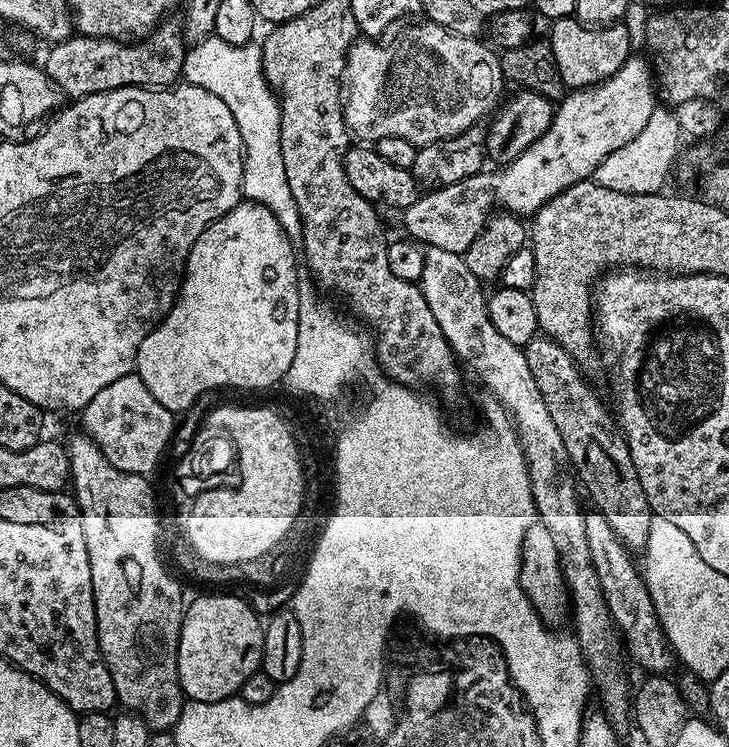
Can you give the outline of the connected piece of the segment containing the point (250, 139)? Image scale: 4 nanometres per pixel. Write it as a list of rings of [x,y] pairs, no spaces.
[[[210,35],[191,45],[190,54],[184,58],[184,72],[193,72],[194,82],[222,98],[238,122],[240,137],[244,143],[244,183],[242,192],[251,203],[265,204],[278,218],[280,229],[290,238],[301,235],[300,215],[286,182],[286,166],[282,166],[282,142],[280,141],[280,101],[264,81],[261,45],[253,42],[237,46],[222,42],[222,38]]]

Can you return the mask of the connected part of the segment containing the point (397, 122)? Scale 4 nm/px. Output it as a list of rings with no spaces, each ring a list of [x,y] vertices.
[[[431,22],[424,24],[412,24],[405,32],[400,32],[393,38],[389,44],[380,44],[376,38],[360,38],[348,50],[348,61],[344,63],[344,79],[342,81],[342,103],[344,106],[344,121],[348,127],[349,133],[356,136],[360,142],[375,142],[382,138],[406,138],[406,142],[417,146],[433,144],[439,140],[445,140],[451,136],[462,134],[470,126],[481,123],[485,118],[501,103],[502,95],[500,91],[506,88],[506,81],[503,72],[500,69],[500,57],[483,39],[463,36],[457,32],[450,31],[449,28],[443,28]]]

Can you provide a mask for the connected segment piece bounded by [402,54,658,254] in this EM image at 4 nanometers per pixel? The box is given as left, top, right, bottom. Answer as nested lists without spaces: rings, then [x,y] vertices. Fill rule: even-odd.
[[[629,56],[622,70],[601,84],[569,91],[555,105],[546,134],[519,158],[496,170],[493,176],[477,174],[463,182],[433,187],[425,196],[424,193],[417,195],[416,201],[402,212],[404,228],[408,231],[405,233],[429,248],[441,247],[462,254],[488,223],[492,203],[501,204],[505,213],[528,218],[558,193],[595,177],[598,166],[607,156],[626,146],[630,138],[638,138],[642,126],[650,122],[650,114],[658,106],[654,69],[641,56]]]

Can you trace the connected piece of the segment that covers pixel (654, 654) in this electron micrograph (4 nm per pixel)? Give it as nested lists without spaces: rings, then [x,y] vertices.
[[[588,510],[584,512],[584,521],[586,522],[586,542],[590,542],[590,558],[594,566],[594,574],[598,574],[598,586],[602,586],[602,594],[606,598],[606,606],[612,615],[612,623],[619,633],[623,645],[623,651],[626,653],[627,659],[637,664],[643,671],[648,674],[664,674],[669,671],[672,660],[674,664],[674,653],[669,645],[664,627],[660,624],[658,614],[654,610],[654,602],[650,598],[650,590],[644,582],[643,575],[638,571],[638,566],[632,562],[633,556],[629,549],[614,534],[614,530],[610,526],[610,522],[606,522],[606,518],[601,512]]]

